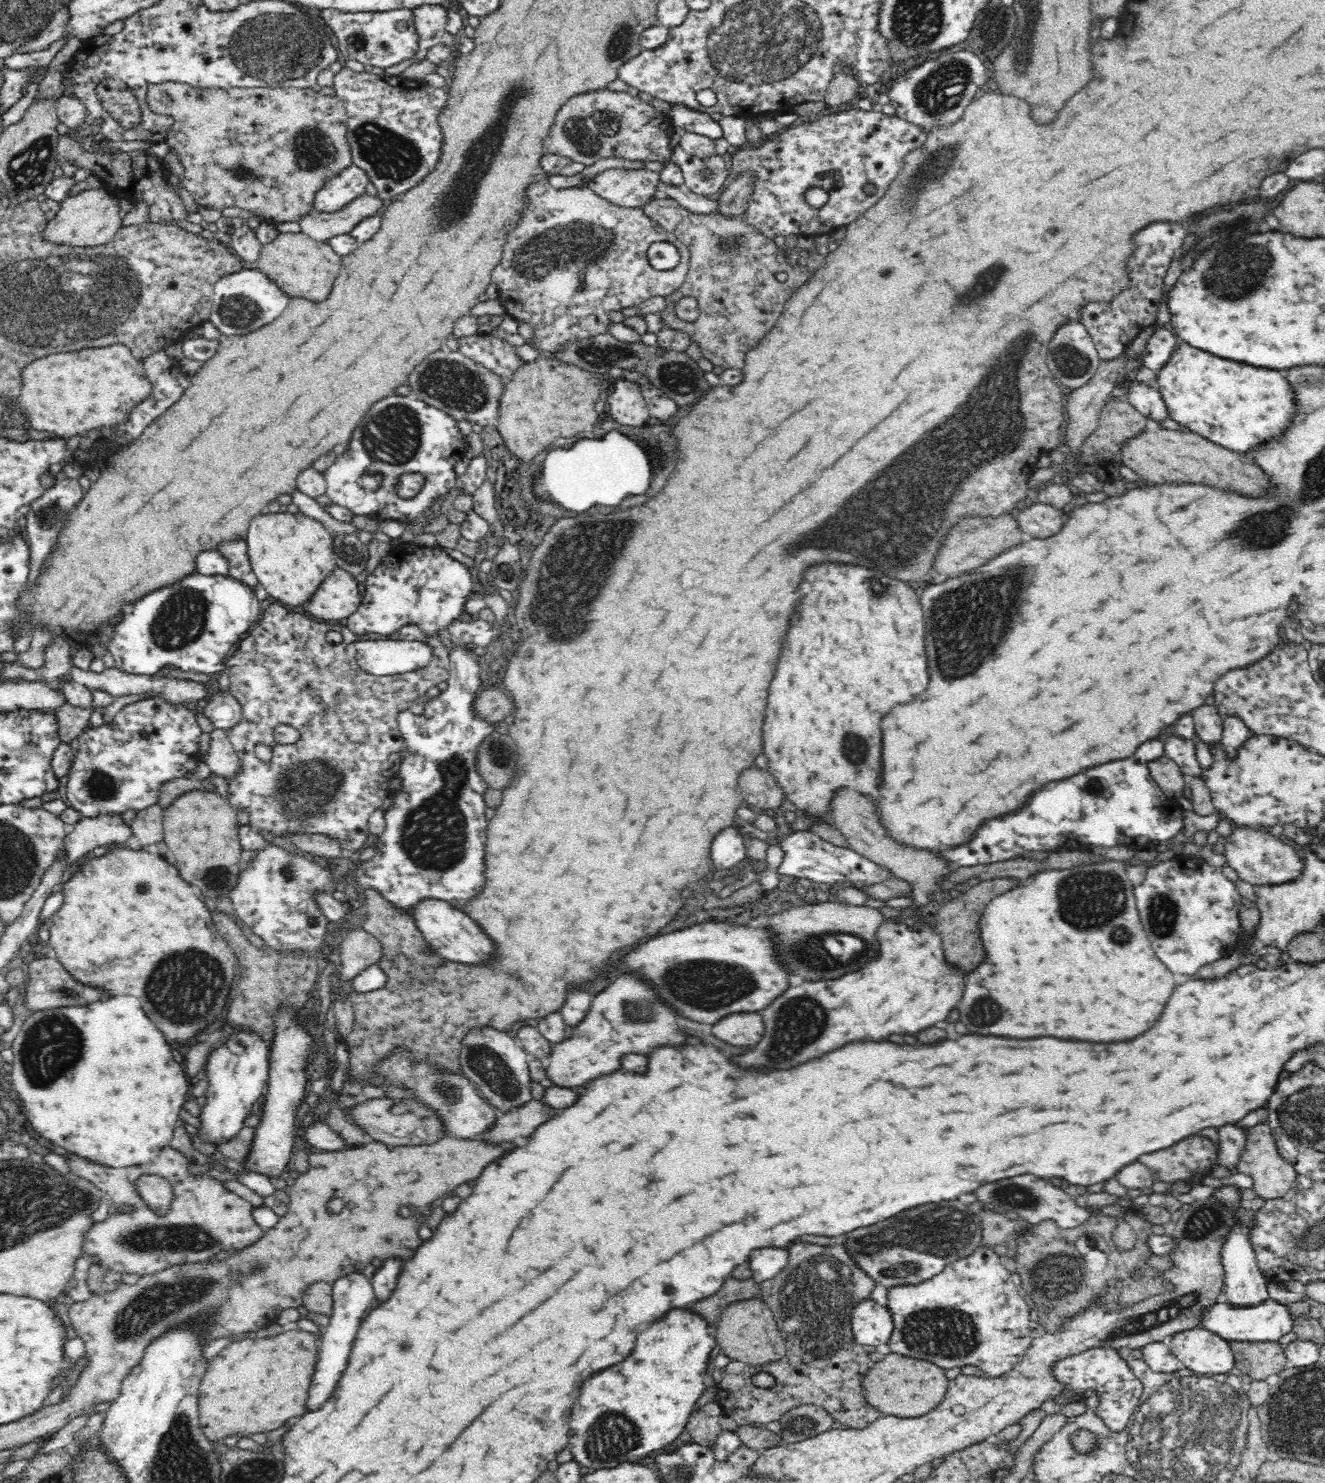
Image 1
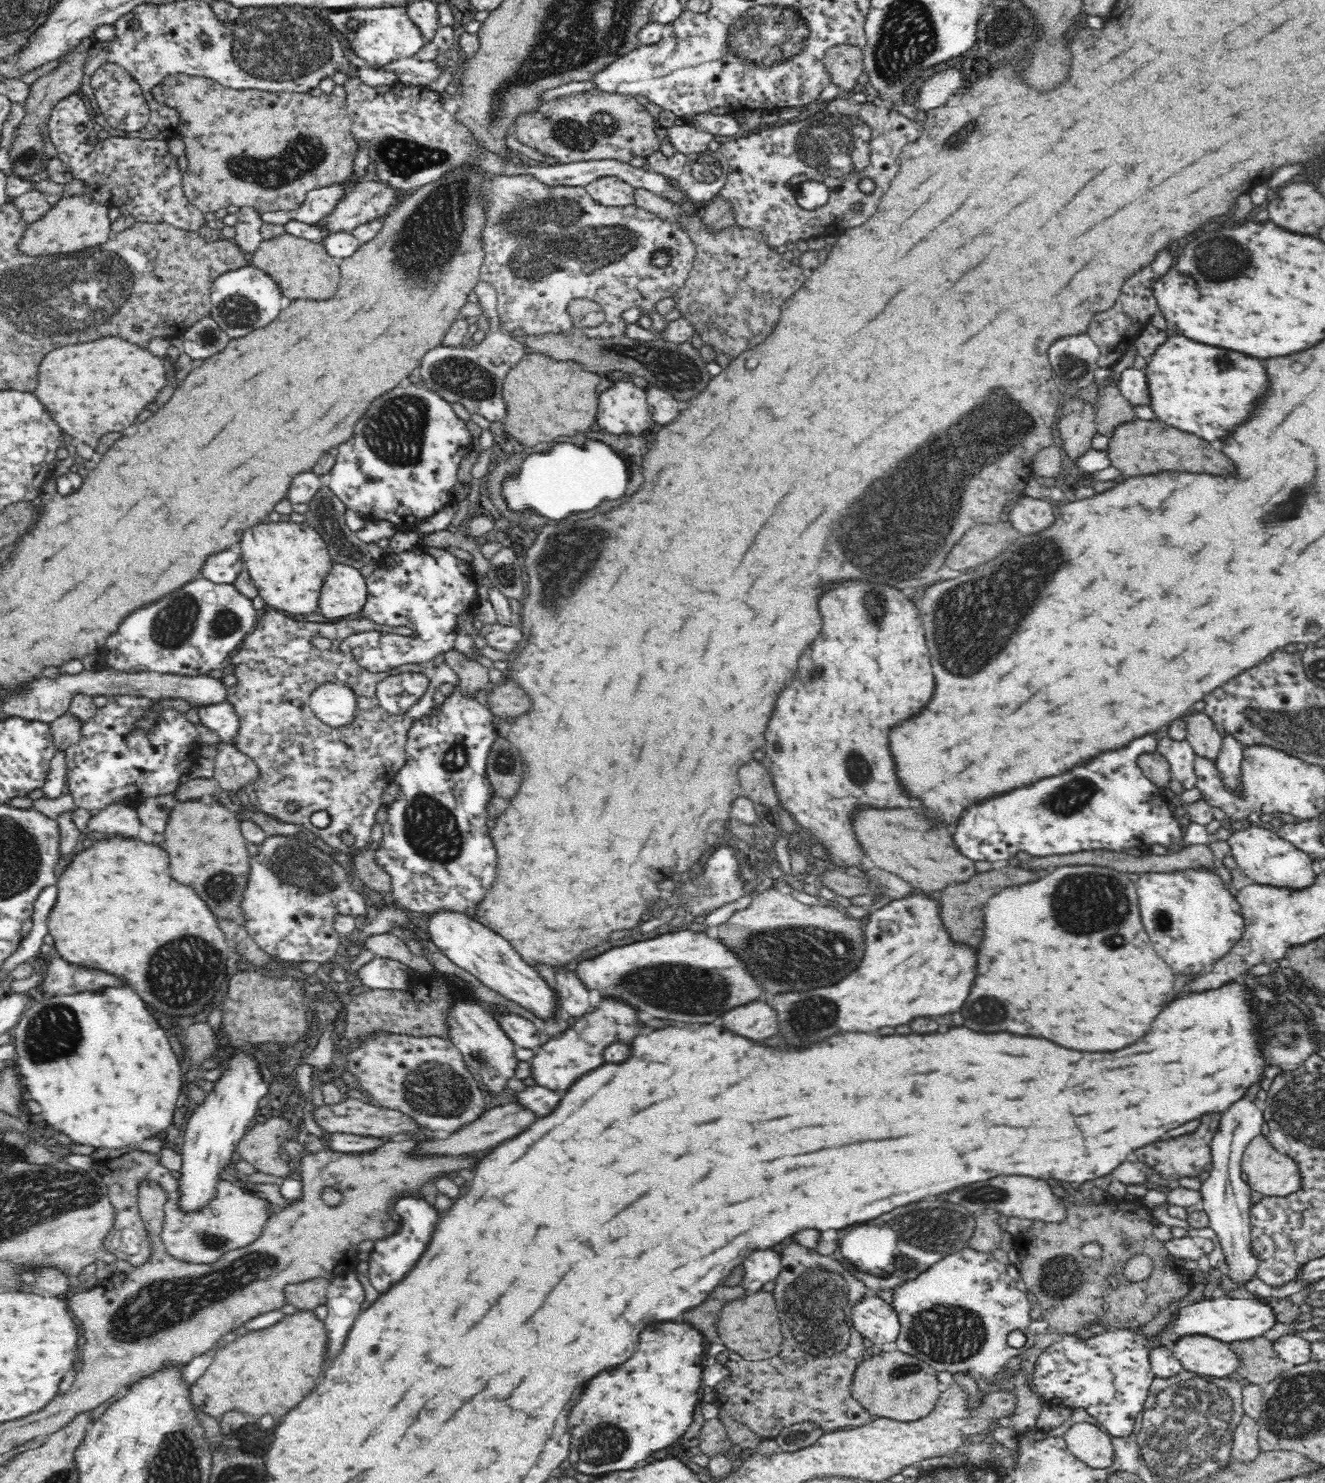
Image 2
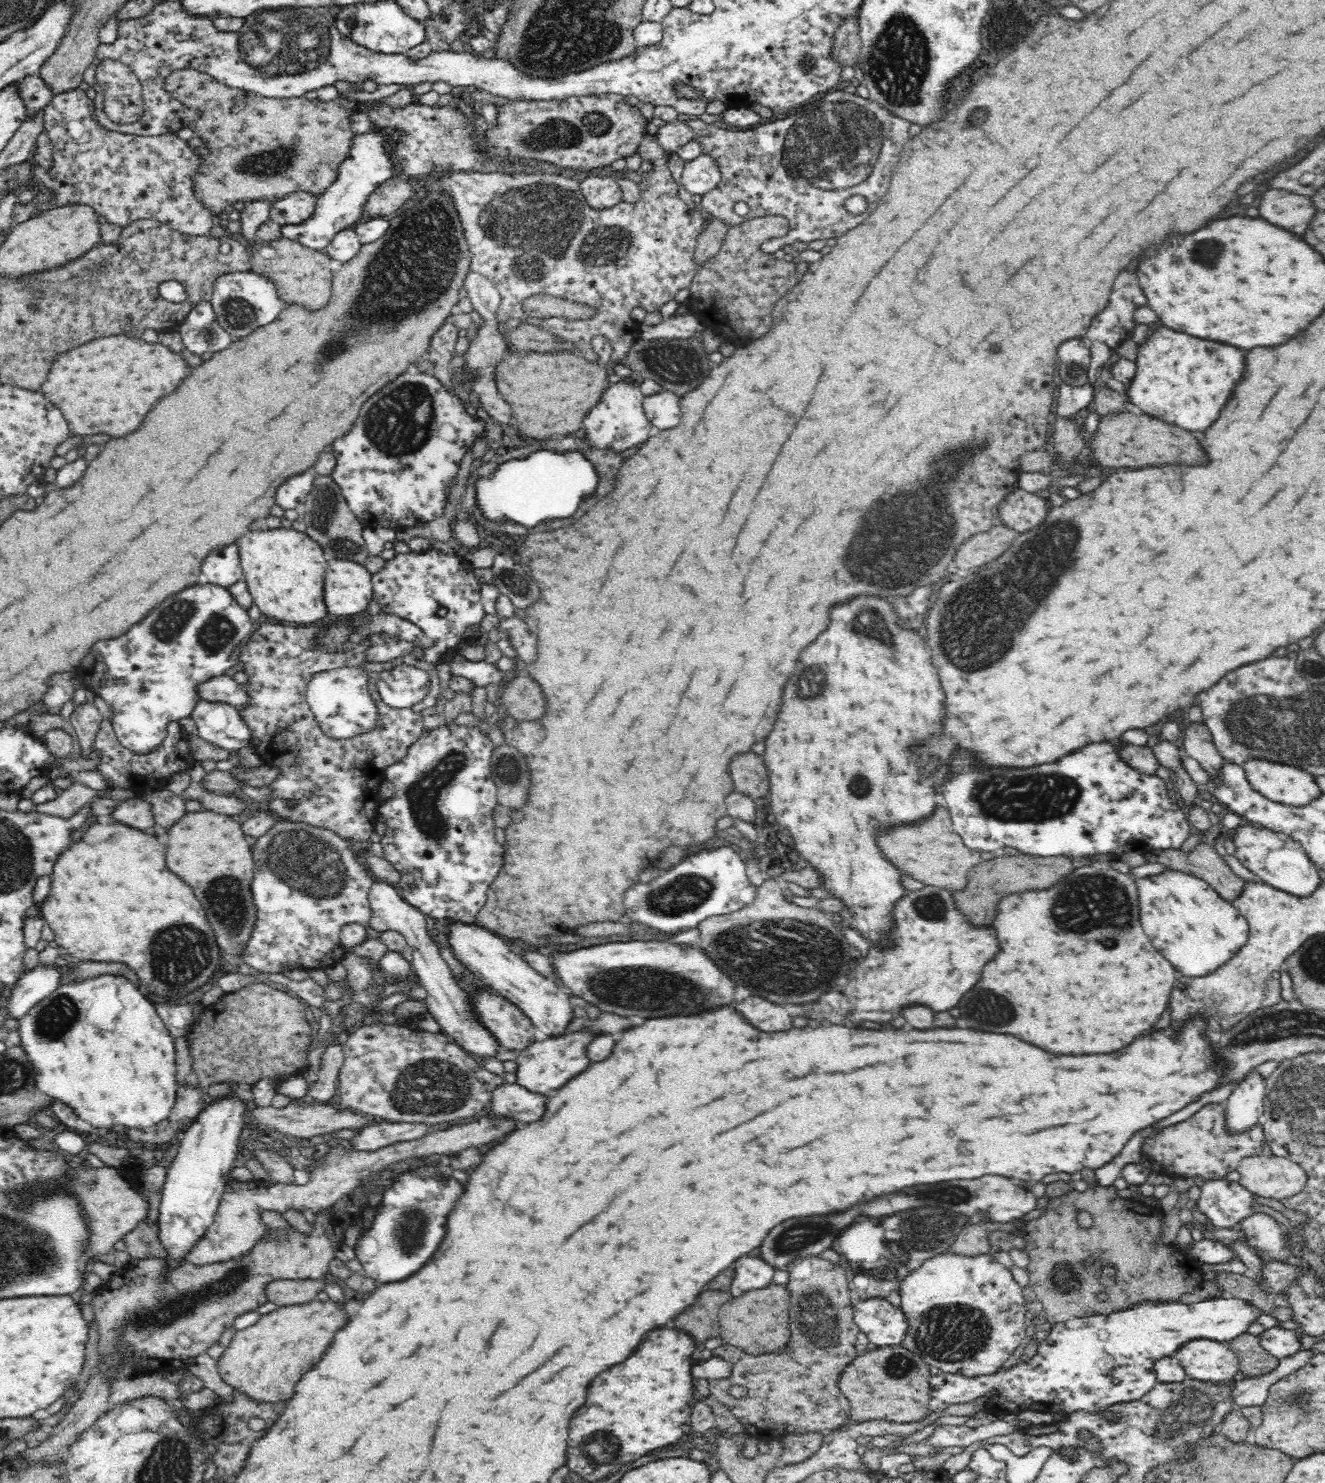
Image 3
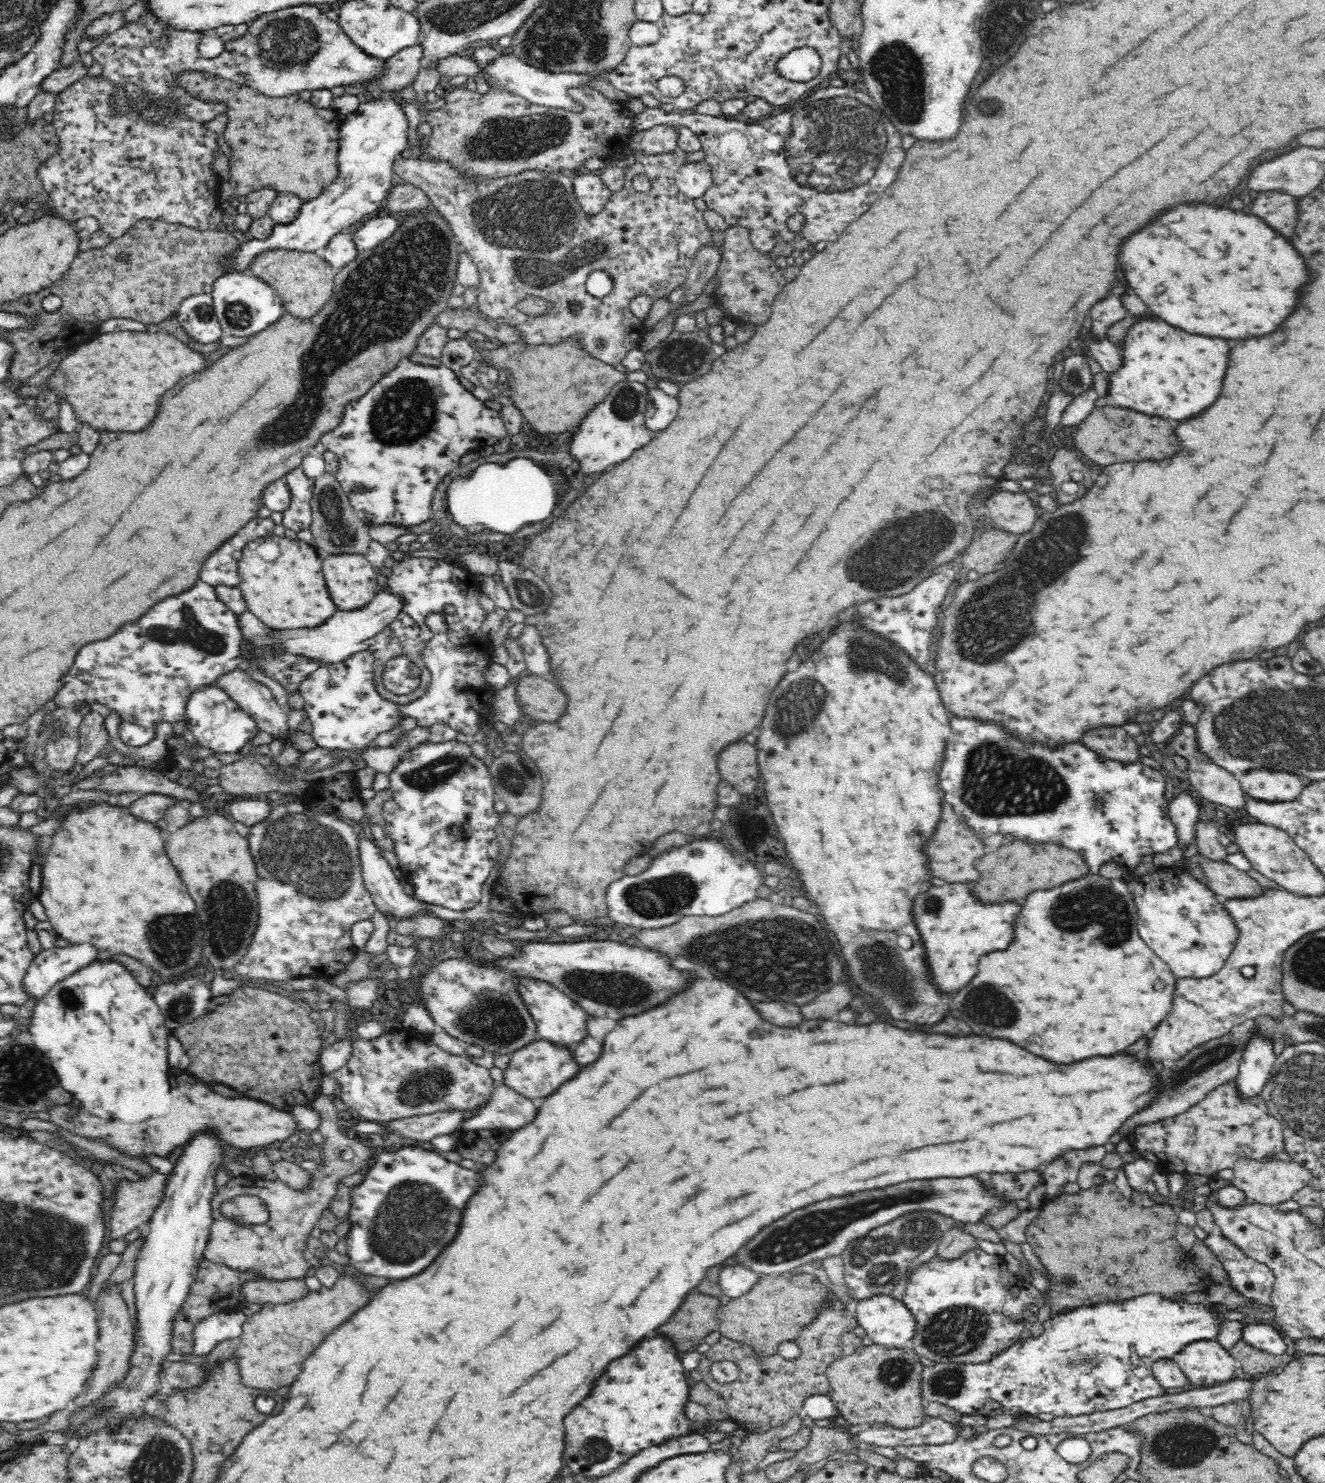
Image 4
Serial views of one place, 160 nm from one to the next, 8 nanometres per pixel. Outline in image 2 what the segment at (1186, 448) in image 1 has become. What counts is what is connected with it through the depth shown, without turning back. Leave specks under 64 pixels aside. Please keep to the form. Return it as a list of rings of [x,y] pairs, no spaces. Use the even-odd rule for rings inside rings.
[[[1137,417],[1131,421],[1117,424],[1108,436],[1105,450],[1110,464],[1128,476],[1154,474],[1160,470],[1188,470],[1188,472],[1208,472],[1208,474],[1228,474],[1232,464],[1224,454],[1210,448],[1206,440],[1196,434],[1180,432],[1160,420],[1142,420]]]

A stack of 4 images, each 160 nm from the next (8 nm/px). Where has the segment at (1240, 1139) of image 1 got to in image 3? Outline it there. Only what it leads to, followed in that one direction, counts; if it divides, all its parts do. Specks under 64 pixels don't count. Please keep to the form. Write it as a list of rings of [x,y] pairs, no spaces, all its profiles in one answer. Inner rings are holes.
[[[1254,1068],[1245,1077],[1236,1084],[1225,1102],[1228,1125],[1236,1130],[1236,1133],[1258,1123],[1264,1112],[1264,1076]],[[1226,1178],[1206,1181],[1197,1204],[1208,1215],[1208,1220],[1223,1229],[1235,1228],[1239,1220],[1250,1216],[1258,1206],[1248,1190]]]

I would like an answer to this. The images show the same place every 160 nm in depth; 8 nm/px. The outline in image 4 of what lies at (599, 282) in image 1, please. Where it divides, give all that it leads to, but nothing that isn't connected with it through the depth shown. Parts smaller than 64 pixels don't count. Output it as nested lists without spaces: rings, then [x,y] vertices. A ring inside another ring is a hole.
[[[678,147],[674,151],[658,155],[646,156],[638,153],[634,153],[633,155],[636,157],[634,164],[623,170],[625,181],[621,186],[621,190],[613,192],[610,195],[608,202],[604,205],[604,208],[594,216],[587,216],[587,213],[581,209],[581,205],[578,204],[577,197],[573,193],[573,182],[570,181],[568,176],[564,176],[564,174],[559,172],[544,174],[536,171],[524,171],[523,173],[508,178],[496,178],[496,180],[488,182],[471,182],[461,180],[457,171],[450,168],[446,162],[428,160],[421,155],[414,160],[414,158],[409,158],[407,155],[401,154],[394,158],[390,164],[392,164],[391,171],[395,179],[404,183],[412,183],[417,187],[420,186],[420,189],[424,189],[424,191],[428,193],[436,211],[442,218],[444,218],[444,221],[448,223],[448,227],[450,227],[450,231],[452,231],[458,240],[461,249],[468,251],[468,255],[472,257],[472,261],[474,261],[479,276],[479,283],[477,284],[477,287],[474,288],[478,294],[475,306],[478,308],[478,312],[481,315],[487,317],[491,321],[496,320],[497,318],[502,318],[504,324],[515,329],[517,332],[517,342],[520,342],[522,345],[542,345],[544,342],[557,343],[564,338],[580,338],[580,341],[584,340],[584,342],[586,342],[584,346],[587,347],[587,350],[592,350],[592,354],[594,354],[596,358],[600,358],[600,360],[604,360],[604,362],[608,362],[608,364],[620,367],[624,356],[626,356],[632,348],[639,348],[643,335],[645,334],[643,319],[634,315],[630,308],[630,301],[632,298],[639,294],[648,294],[656,300],[660,297],[666,297],[676,288],[682,287],[682,284],[684,284],[687,279],[692,262],[694,262],[694,258],[696,258],[696,252],[698,252],[700,248],[704,248],[704,246],[713,246],[715,244],[712,241],[712,229],[707,226],[702,212],[694,207],[692,200],[690,200],[683,192],[680,192],[675,181],[675,172],[680,166],[683,166],[686,163],[686,156],[688,156],[688,153]],[[641,173],[645,174],[651,182],[651,188],[647,192],[636,191],[632,186],[632,178],[634,178],[636,174]],[[598,269],[610,272],[613,280],[611,294],[603,296],[602,298],[596,298],[595,296],[589,295],[585,289],[588,275],[593,270]],[[528,296],[542,298],[542,300],[546,302],[546,306],[548,306],[548,312],[540,316],[538,315],[537,317],[528,316],[528,314],[520,312],[520,310],[518,310],[518,304],[520,304],[524,298],[528,298]],[[569,300],[578,300],[578,302],[584,305],[584,310],[582,310],[578,316],[574,316],[574,314],[567,309]]]

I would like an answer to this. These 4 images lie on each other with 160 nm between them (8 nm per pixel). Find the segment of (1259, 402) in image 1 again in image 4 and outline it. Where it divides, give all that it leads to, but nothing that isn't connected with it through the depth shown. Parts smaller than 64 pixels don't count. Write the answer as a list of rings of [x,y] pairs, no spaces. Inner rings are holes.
[[[1140,318],[1132,324],[1132,328],[1126,332],[1122,342],[1122,366],[1110,374],[1108,382],[1108,394],[1098,396],[1094,406],[1122,406],[1136,412],[1144,412],[1150,416],[1160,418],[1174,418],[1184,420],[1192,414],[1198,414],[1206,406],[1212,404],[1216,394],[1220,392],[1224,370],[1226,370],[1226,356],[1228,356],[1230,344],[1222,338],[1208,338],[1200,334],[1188,334],[1180,328],[1174,328],[1166,324],[1160,318]]]

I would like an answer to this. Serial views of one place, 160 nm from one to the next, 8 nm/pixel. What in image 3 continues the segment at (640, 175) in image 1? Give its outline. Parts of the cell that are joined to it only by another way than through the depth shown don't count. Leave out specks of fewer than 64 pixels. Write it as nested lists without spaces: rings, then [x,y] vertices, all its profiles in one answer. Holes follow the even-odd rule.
[[[592,175],[579,180],[586,204],[594,210],[607,209],[622,200],[617,179],[610,175]]]

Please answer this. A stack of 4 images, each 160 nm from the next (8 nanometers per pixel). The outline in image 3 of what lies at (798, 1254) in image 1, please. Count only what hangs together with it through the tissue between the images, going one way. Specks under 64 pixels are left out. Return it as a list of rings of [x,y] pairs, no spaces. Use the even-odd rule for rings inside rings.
[[[810,1256],[791,1262],[785,1269],[789,1273],[786,1286],[792,1293],[792,1308],[790,1310],[790,1327],[792,1338],[786,1349],[776,1353],[752,1355],[737,1346],[723,1342],[718,1348],[711,1350],[712,1357],[722,1358],[732,1362],[732,1372],[728,1378],[714,1378],[709,1381],[709,1389],[716,1399],[734,1415],[740,1424],[745,1426],[748,1436],[758,1436],[764,1440],[780,1437],[785,1433],[804,1434],[806,1432],[831,1432],[849,1423],[849,1400],[837,1386],[837,1379],[845,1366],[856,1358],[856,1349],[850,1344],[836,1340],[836,1326],[832,1308],[852,1306],[850,1301],[850,1282],[847,1278],[844,1264],[836,1265],[822,1256]],[[731,1386],[746,1388],[742,1398],[730,1395]]]

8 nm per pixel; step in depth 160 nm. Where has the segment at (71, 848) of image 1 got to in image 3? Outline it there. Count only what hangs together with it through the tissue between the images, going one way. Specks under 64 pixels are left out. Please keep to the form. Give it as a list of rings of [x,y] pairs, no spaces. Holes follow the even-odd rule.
[[[140,794],[134,799],[118,802],[108,820],[128,823],[140,830],[151,830],[155,823],[150,801],[142,799]]]

